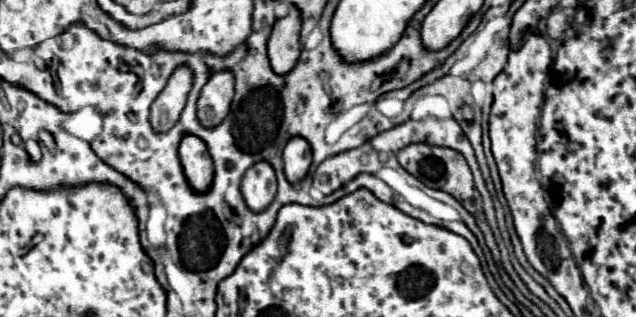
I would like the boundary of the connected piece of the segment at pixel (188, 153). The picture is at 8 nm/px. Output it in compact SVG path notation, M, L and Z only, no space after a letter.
M184 135L180 141L180 161L190 187L198 193L208 191L214 177L214 167L206 143L196 135Z

